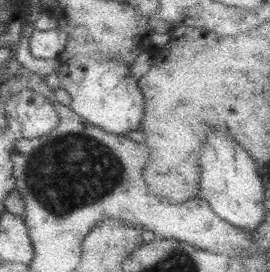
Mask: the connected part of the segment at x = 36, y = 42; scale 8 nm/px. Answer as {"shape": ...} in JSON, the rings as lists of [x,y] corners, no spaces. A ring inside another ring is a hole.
{"shape":[[[58,26],[50,30],[38,30],[32,27],[28,31],[30,54],[34,58],[59,58],[65,50],[68,35],[68,32],[60,30]]]}

